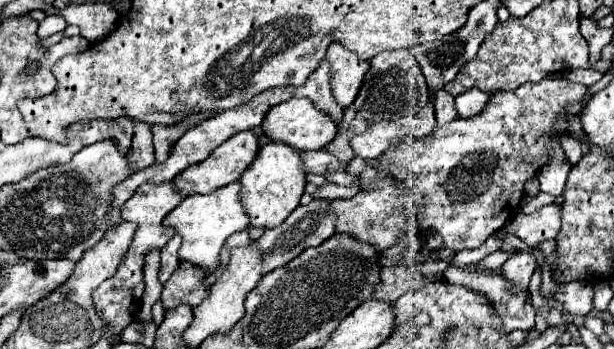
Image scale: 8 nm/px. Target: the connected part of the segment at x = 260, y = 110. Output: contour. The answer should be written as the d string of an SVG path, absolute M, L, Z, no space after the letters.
M273 88L273 90L265 90L265 92L257 94L255 98L251 98L249 102L245 102L245 104L241 104L241 106L237 106L237 108L219 112L217 116L213 116L213 118L209 118L209 120L197 124L195 128L187 130L187 132L181 136L181 140L175 144L173 152L169 154L169 158L167 158L165 164L153 164L153 166L149 166L149 168L145 168L145 170L139 170L139 172L135 172L133 176L129 176L125 182L121 182L121 184L115 186L115 190L113 190L113 210L119 210L119 206L121 206L123 202L127 202L127 200L135 194L137 186L141 186L143 182L153 182L153 184L169 182L169 180L173 180L175 174L179 174L181 170L185 170L185 168L189 168L189 166L193 166L193 164L205 160L219 144L223 144L223 142L225 142L227 138L231 138L233 134L243 132L243 130L253 130L253 128L261 126L265 114L267 114L273 106L277 106L277 104L281 102L281 100L277 100L277 96L279 96L279 94L277 94L275 88Z

